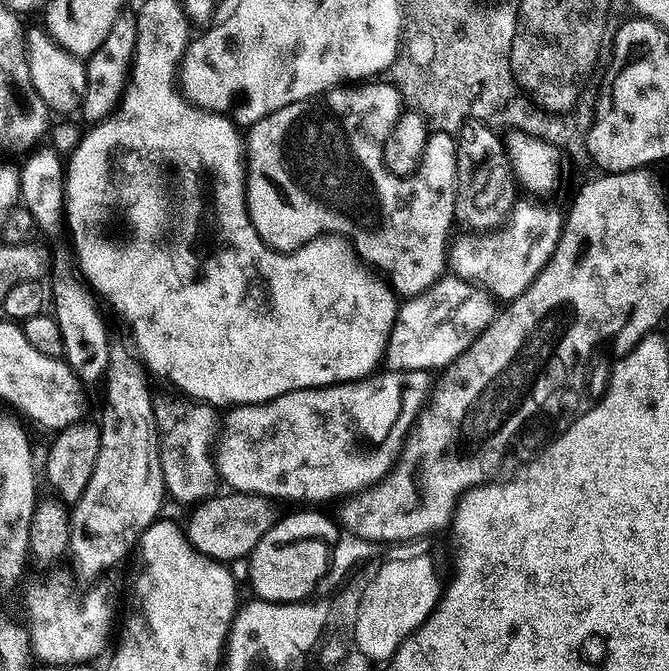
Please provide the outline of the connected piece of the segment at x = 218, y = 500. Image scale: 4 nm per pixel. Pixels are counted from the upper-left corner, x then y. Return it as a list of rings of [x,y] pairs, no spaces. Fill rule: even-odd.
[[[225,491],[223,494],[203,500],[191,509],[186,524],[186,537],[194,551],[211,560],[229,562],[248,558],[258,542],[277,522],[273,501],[266,496],[254,496],[250,492]]]

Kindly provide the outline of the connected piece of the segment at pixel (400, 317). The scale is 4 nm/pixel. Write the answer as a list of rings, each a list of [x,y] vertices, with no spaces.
[[[456,274],[441,276],[427,291],[405,299],[399,305],[384,347],[383,367],[389,372],[432,372],[447,368],[475,342],[492,321],[492,303],[493,297],[484,288]]]

